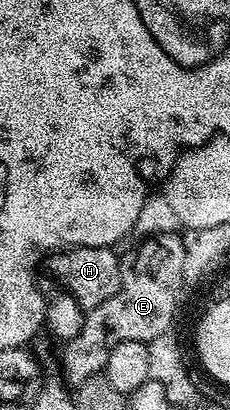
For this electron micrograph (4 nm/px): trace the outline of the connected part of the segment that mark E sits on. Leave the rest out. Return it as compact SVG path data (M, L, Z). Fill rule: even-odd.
M177 232L147 236L135 251L130 265L128 261L125 266L122 285L116 295L100 303L100 307L89 310L83 319L83 330L61 346L61 376L71 386L77 387L86 379L101 374L116 343L149 342L172 329L178 313L178 296L184 291L182 272L186 246L178 237Z

